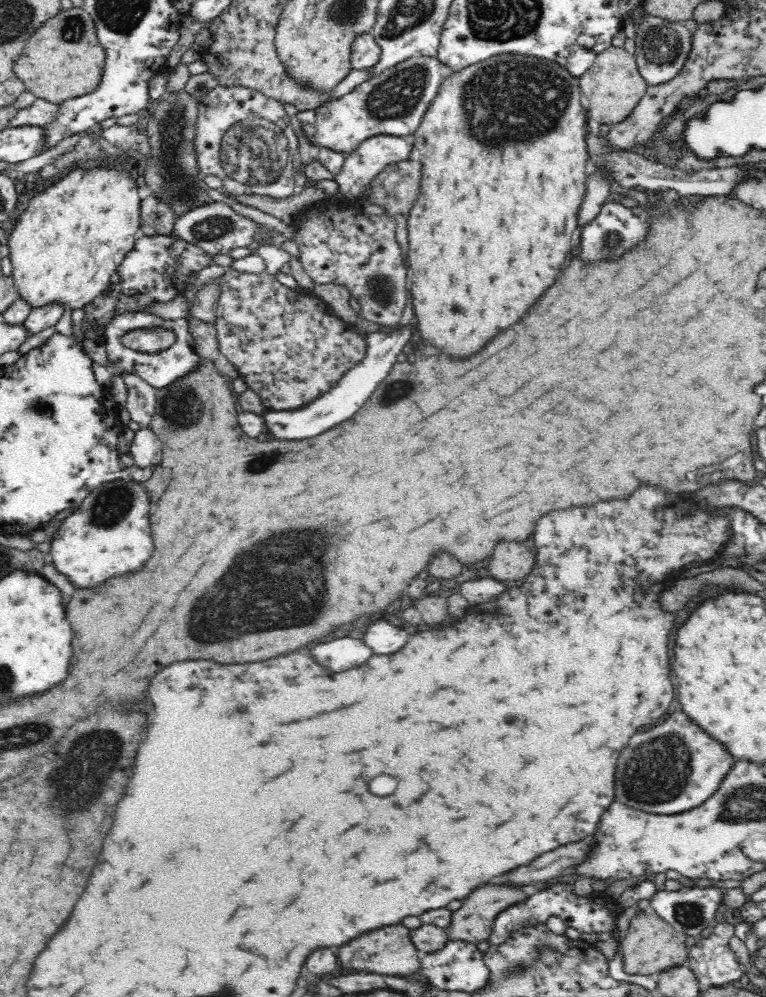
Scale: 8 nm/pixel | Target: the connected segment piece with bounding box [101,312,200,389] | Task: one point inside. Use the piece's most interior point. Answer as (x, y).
(158, 369)

